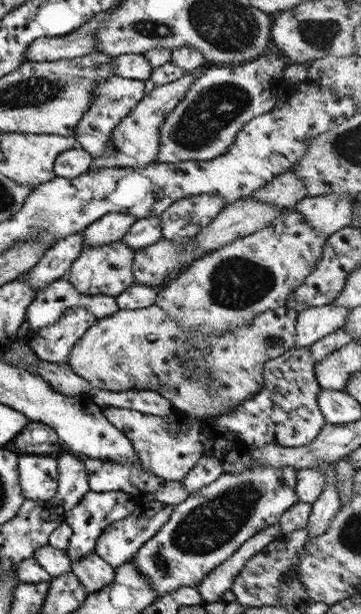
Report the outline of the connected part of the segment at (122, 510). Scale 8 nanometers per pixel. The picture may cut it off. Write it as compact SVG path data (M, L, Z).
M89 490L72 509L64 511L63 523L67 524L72 531L65 550L70 562L77 559L81 561L85 555L95 553L95 543L101 531L109 526L109 523L124 519L130 512L135 511L136 506L131 503L131 498L132 495L123 492L96 493Z

